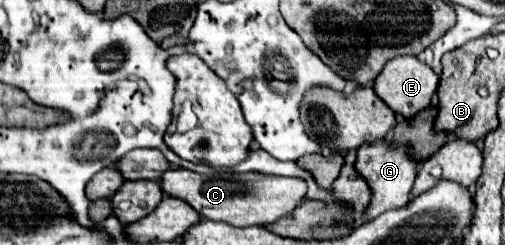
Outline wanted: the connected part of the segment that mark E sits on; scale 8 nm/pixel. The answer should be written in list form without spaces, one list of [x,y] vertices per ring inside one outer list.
[[[403,55],[403,57],[391,59],[383,67],[379,77],[375,79],[373,91],[393,113],[399,113],[405,119],[409,119],[409,117],[417,115],[419,111],[431,107],[431,99],[433,99],[433,93],[437,91],[437,87],[439,87],[439,77],[433,73],[431,67],[427,67],[413,55]]]

